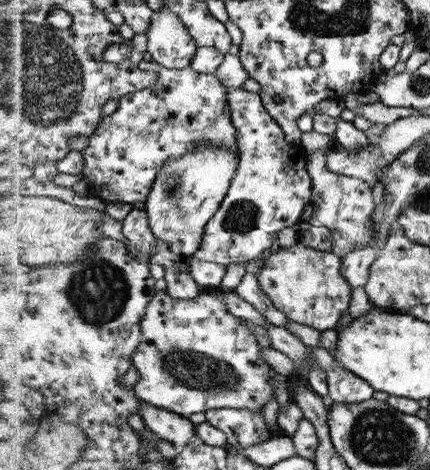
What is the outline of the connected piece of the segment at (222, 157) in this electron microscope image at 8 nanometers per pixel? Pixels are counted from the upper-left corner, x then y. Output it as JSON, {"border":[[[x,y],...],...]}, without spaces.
{"border":[[[203,143],[198,150],[182,158],[172,158],[164,164],[146,203],[156,236],[169,242],[176,254],[189,257],[203,247],[207,226],[227,200],[241,164],[241,158],[230,146]]]}

